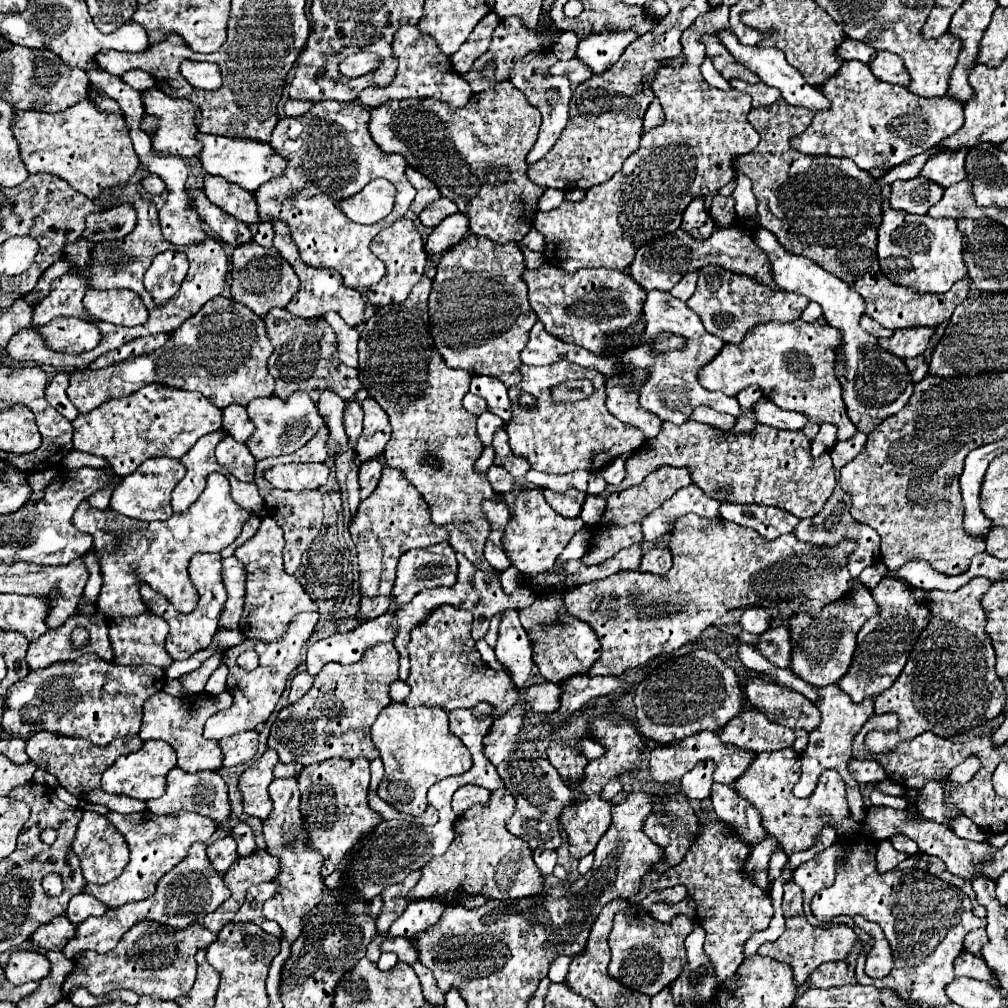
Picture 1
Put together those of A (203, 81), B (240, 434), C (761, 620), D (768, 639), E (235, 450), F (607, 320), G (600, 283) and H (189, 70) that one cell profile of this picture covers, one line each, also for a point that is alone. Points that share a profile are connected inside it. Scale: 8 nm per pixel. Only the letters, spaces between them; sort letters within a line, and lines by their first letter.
A H
B
C
D
E
F G

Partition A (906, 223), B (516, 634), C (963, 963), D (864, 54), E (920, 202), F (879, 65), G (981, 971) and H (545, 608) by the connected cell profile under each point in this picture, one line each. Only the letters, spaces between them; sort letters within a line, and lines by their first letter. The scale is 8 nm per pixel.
A
B
C G
D
E
F
H

